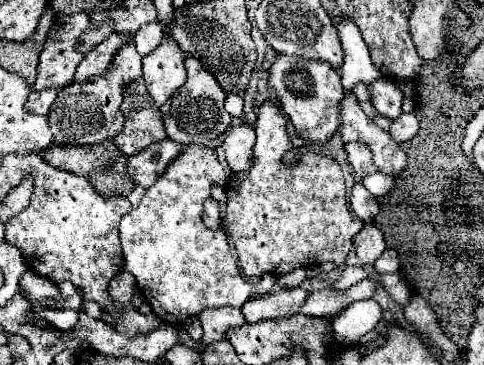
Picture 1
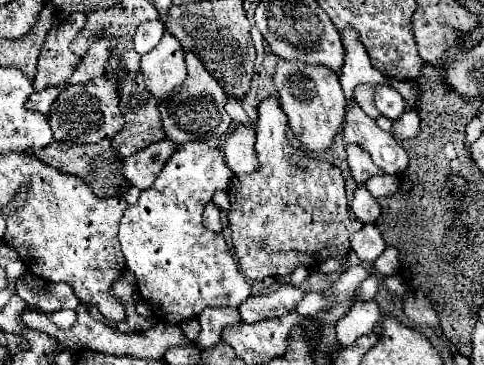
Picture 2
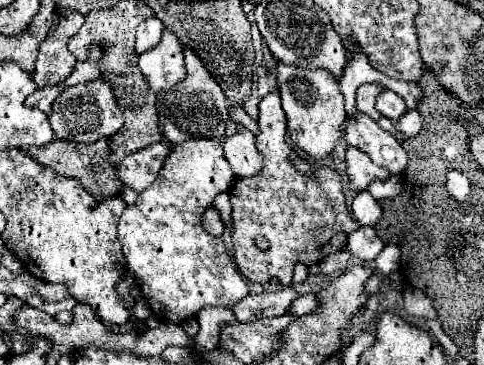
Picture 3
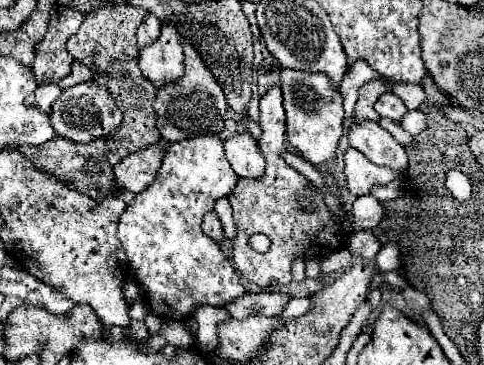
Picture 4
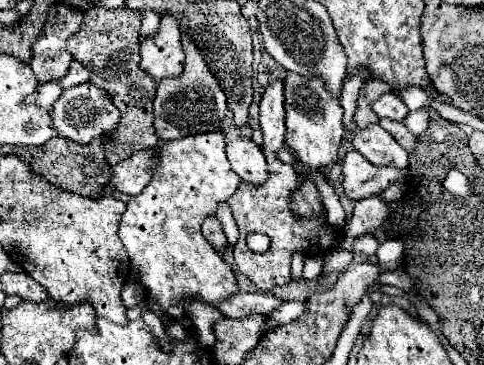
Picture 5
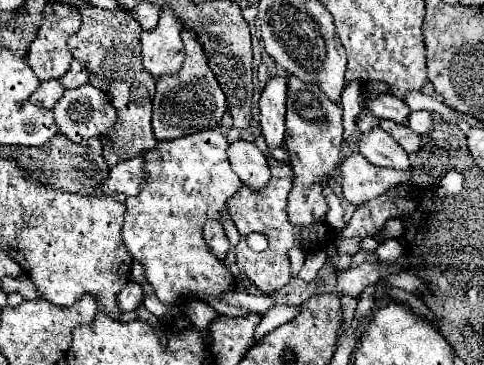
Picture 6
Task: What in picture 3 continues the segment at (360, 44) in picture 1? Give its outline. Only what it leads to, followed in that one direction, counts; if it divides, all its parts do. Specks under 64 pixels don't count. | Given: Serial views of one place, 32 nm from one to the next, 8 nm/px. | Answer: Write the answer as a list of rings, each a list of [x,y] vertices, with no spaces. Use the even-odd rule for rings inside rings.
[[[354,52],[344,68],[344,76],[340,80],[340,92],[344,94],[346,100],[346,116],[352,116],[354,104],[356,104],[356,90],[362,84],[368,82],[384,82],[384,74],[376,72],[360,52]]]

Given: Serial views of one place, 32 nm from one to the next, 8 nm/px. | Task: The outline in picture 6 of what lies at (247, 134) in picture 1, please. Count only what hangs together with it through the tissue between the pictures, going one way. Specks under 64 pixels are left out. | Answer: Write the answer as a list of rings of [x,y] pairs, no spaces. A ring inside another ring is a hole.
[[[236,140],[230,144],[228,156],[230,156],[232,170],[238,174],[242,184],[246,184],[250,190],[258,192],[268,184],[270,168],[266,156],[256,148],[256,144],[246,140]]]

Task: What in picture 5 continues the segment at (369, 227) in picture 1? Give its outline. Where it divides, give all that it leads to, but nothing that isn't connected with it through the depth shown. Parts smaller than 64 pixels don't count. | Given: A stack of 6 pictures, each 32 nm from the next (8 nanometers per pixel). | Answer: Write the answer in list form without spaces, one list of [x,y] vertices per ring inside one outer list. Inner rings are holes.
[[[366,234],[366,236],[360,236],[356,238],[354,242],[354,252],[360,252],[364,256],[372,256],[378,248],[378,240],[372,236],[372,234]]]

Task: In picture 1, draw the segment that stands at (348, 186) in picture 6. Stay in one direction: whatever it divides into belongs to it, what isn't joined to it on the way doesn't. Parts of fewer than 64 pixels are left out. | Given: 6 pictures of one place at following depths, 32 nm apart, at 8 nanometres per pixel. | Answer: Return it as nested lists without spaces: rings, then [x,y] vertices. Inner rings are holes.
[[[346,144],[346,152],[348,152],[348,164],[352,166],[354,174],[362,180],[368,174],[376,172],[376,166],[372,164],[372,154],[368,152],[368,148],[364,148],[364,144]]]

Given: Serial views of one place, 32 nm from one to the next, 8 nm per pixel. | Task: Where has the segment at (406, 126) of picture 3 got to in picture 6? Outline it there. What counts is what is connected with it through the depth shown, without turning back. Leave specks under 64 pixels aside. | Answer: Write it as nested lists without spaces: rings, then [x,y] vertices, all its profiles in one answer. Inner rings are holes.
[[[412,112],[408,120],[408,128],[416,134],[426,134],[432,130],[432,112]]]

